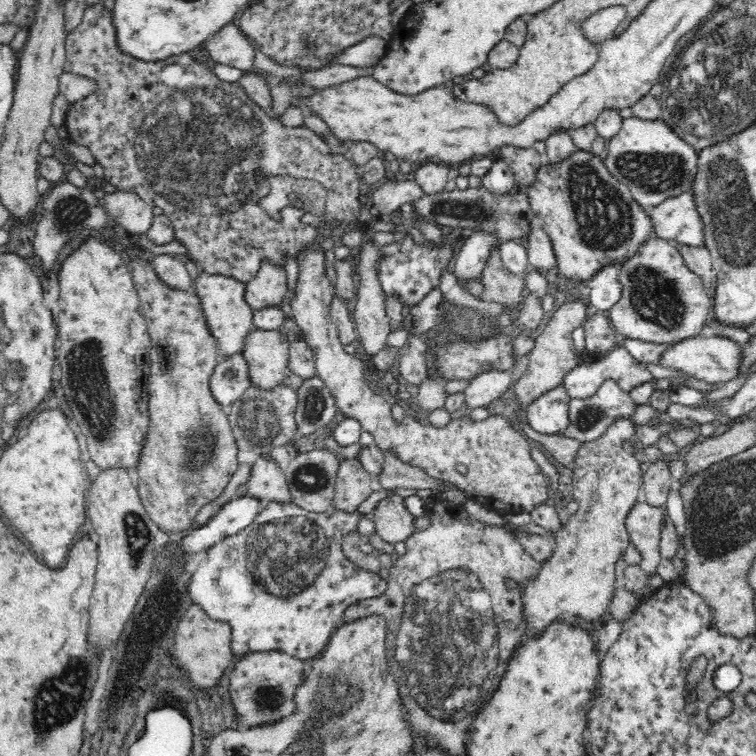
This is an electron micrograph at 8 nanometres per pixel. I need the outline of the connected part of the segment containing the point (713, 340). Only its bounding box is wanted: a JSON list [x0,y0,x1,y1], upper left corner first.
[658,333,742,387]

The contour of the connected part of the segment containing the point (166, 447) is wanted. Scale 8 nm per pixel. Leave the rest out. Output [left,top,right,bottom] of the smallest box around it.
[128,257,239,531]

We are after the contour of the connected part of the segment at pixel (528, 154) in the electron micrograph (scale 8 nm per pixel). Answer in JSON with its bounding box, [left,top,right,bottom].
[502,146,545,189]

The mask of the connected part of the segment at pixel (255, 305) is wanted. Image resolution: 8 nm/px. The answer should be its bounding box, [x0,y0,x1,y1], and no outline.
[244,260,289,310]

